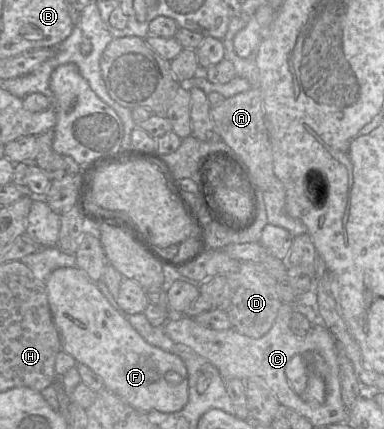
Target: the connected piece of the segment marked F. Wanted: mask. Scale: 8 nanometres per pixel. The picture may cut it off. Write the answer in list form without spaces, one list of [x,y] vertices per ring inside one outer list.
[[[77,267],[58,268],[48,276],[45,285],[49,308],[60,334],[63,352],[74,357],[78,364],[91,368],[102,378],[106,389],[140,412],[175,413],[185,407],[189,399],[189,383],[184,362],[179,356],[146,342],[83,270]]]

